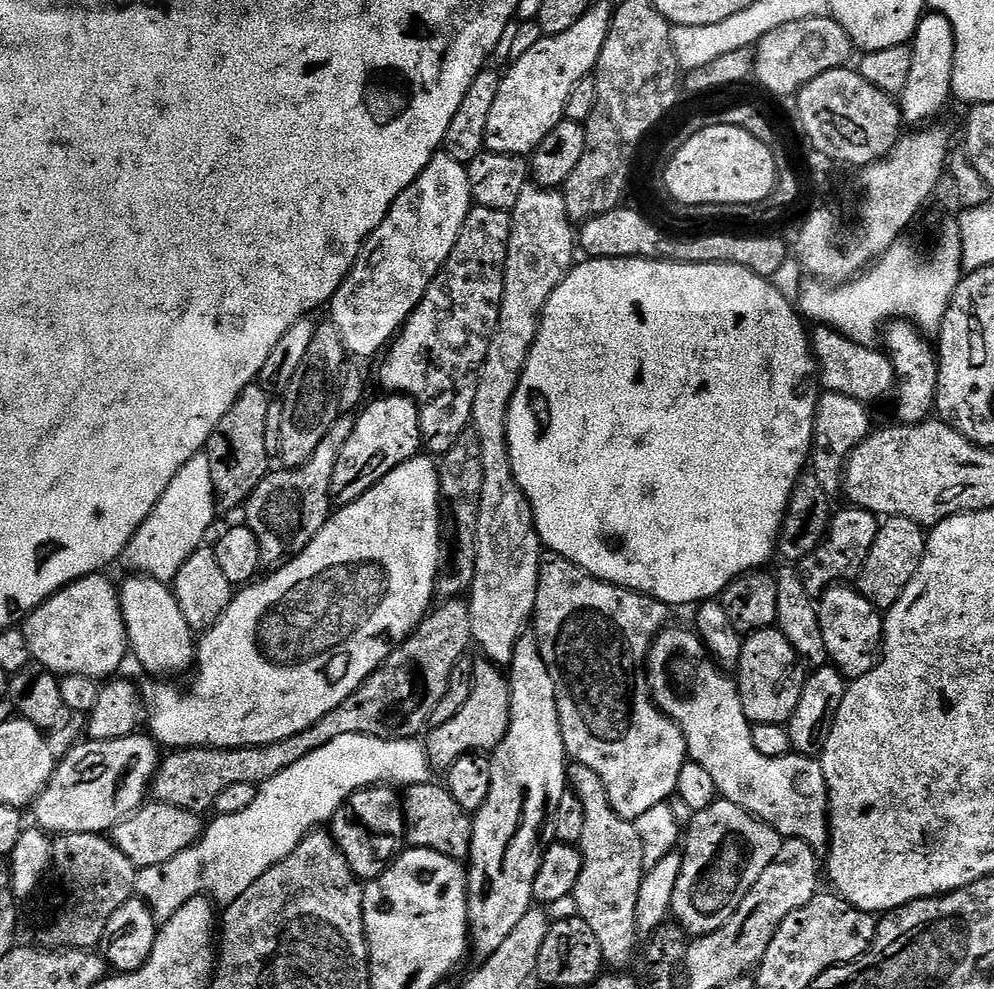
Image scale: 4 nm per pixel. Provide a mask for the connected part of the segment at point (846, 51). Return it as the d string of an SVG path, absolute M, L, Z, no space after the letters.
M831 15L814 18L798 18L798 22L786 22L786 26L778 26L778 30L770 30L757 44L754 80L757 80L772 96L795 97L818 74L826 74L826 70L845 67L854 53L854 45L850 34L842 30L842 26Z

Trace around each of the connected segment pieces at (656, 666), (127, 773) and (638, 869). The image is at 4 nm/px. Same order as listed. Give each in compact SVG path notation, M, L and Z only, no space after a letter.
M668 626L652 643L647 658L647 682L652 692L652 702L660 711L679 724L686 738L689 761L702 770L714 782L717 793L734 806L745 808L751 816L769 824L781 838L801 840L813 850L820 850L828 843L828 787L819 759L811 756L787 754L782 757L766 757L758 752L751 738L753 725L742 710L742 698L737 681L713 660L700 636L691 627Z
M148 734L117 740L85 739L57 763L44 793L36 799L35 823L56 836L111 833L118 821L145 803L161 759L161 749Z
M573 763L568 769L568 778L571 791L581 800L585 811L582 836L578 843L580 873L571 894L571 899L576 900L574 912L584 919L590 930L594 930L594 938L598 938L598 946L602 946L605 965L624 964L631 958L632 951L634 956L638 948L636 907L642 871L645 869L643 842L635 823L619 816L614 806L610 806L606 786L602 786L602 778L598 778L594 770Z

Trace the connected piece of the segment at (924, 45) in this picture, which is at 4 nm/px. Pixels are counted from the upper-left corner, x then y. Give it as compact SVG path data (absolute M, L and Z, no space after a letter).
M929 11L920 19L916 35L910 41L912 65L910 79L898 97L900 114L905 125L927 125L935 121L936 115L953 99L952 79L954 78L954 54L956 39L950 22L941 12Z

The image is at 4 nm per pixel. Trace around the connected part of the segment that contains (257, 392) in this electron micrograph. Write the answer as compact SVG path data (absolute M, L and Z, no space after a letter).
M254 382L242 390L234 406L226 410L226 418L218 422L214 434L208 439L206 451L210 458L210 474L214 478L216 503L221 509L244 506L270 472L270 453L266 450L266 418L273 402L273 397L266 389Z

